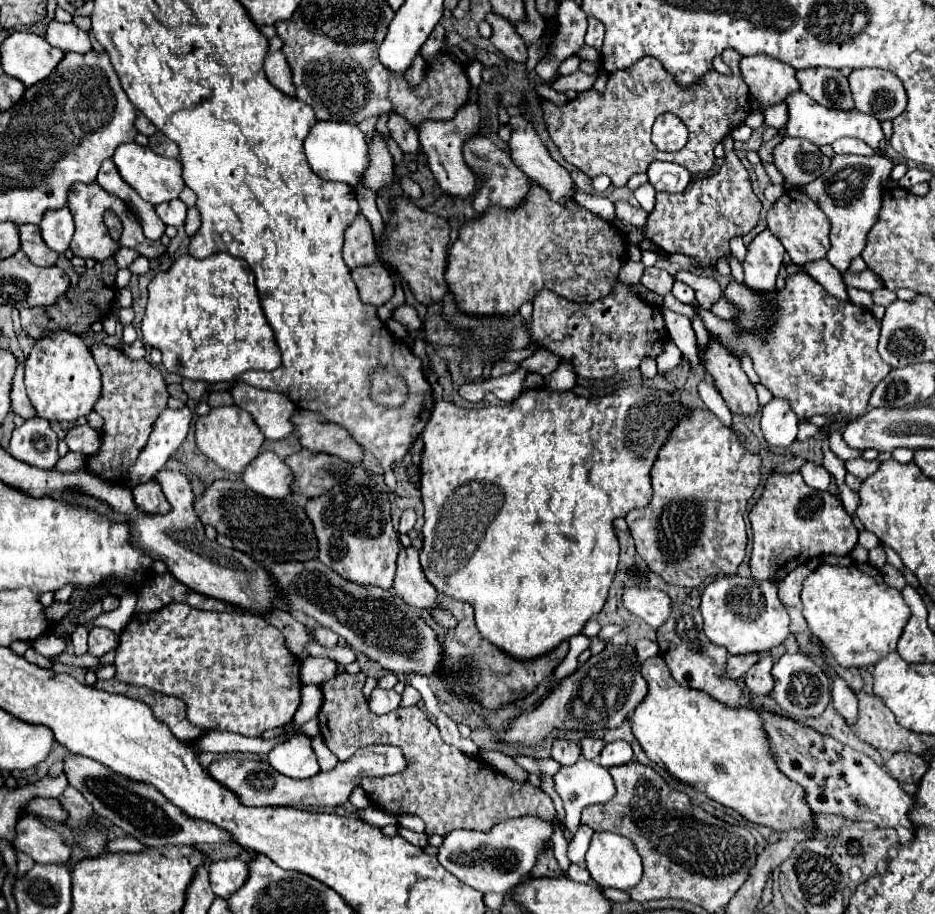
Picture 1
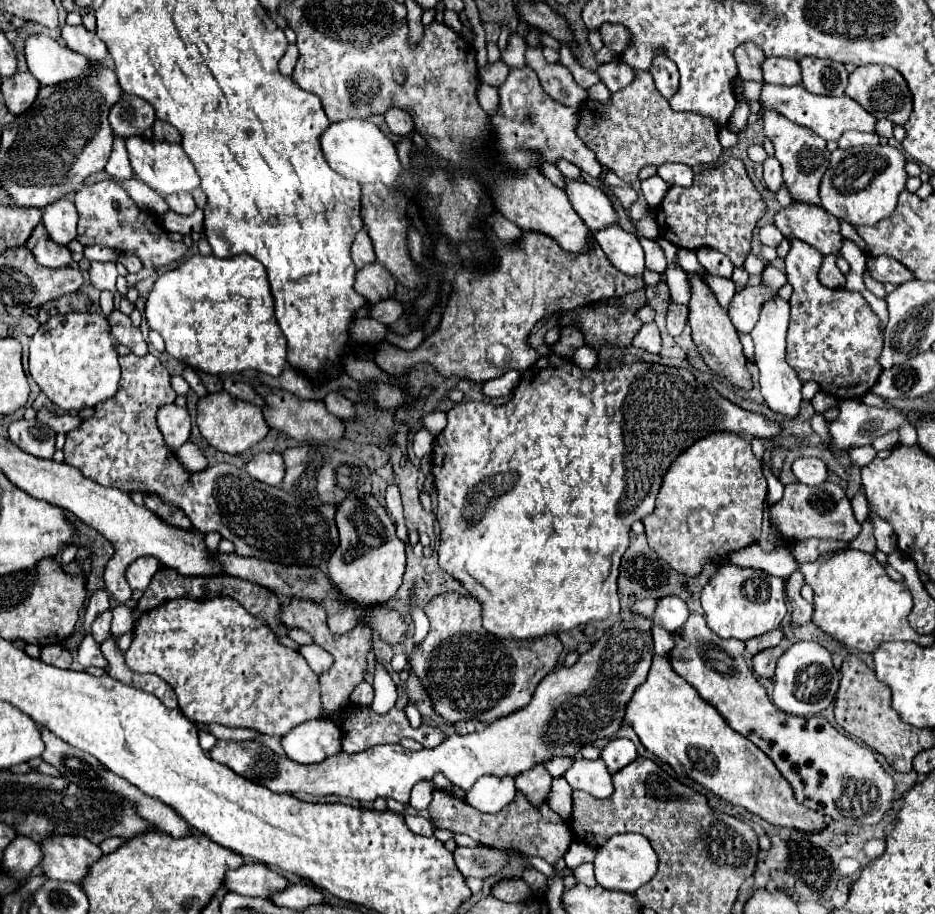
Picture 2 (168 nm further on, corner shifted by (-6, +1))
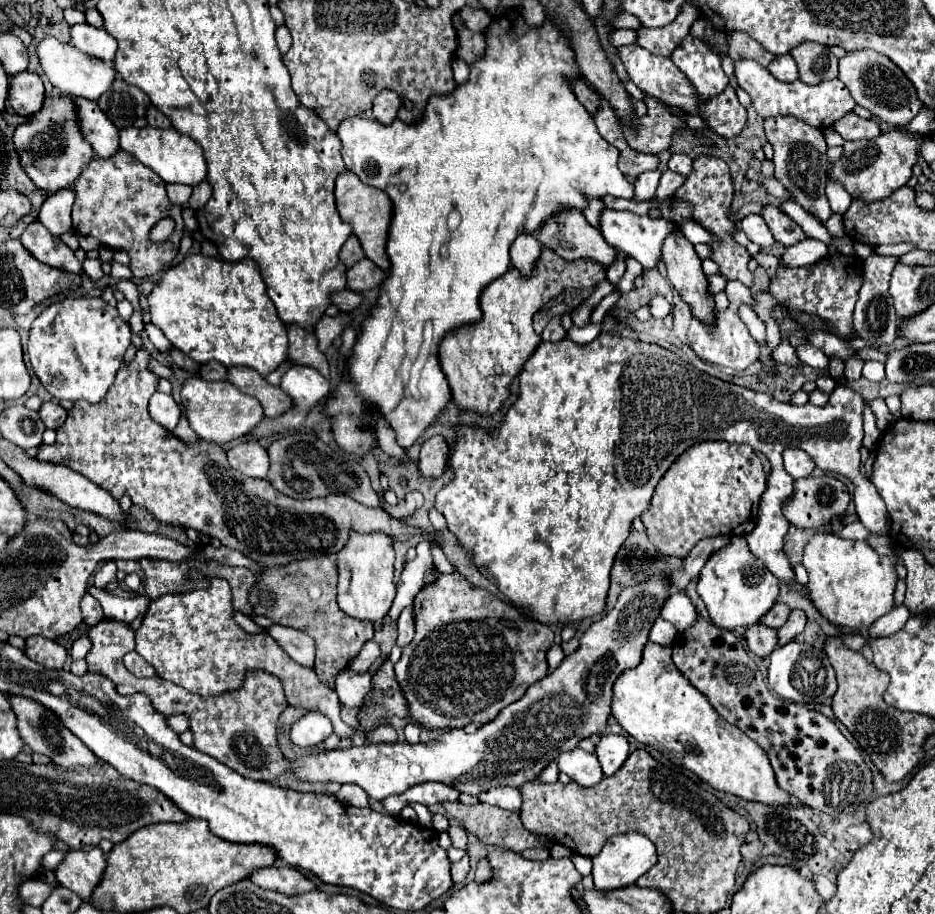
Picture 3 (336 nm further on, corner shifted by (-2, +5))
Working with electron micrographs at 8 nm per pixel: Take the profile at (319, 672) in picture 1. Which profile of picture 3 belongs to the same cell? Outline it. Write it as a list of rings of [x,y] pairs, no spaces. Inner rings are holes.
[[[273,624],[267,628],[267,634],[271,634],[271,638],[299,664],[303,666],[313,666],[313,660],[315,660],[315,642],[295,630],[295,628],[289,628],[289,626],[281,626],[281,624]]]

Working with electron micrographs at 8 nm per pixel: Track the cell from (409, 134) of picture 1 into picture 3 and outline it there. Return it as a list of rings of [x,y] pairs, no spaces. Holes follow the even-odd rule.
[[[383,90],[373,100],[373,114],[381,124],[391,124],[397,118],[401,98],[393,90]]]

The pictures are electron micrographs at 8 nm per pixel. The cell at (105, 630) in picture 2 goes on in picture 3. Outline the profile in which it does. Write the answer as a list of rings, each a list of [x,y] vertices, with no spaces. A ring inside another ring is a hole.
[[[91,594],[83,596],[83,600],[81,600],[81,612],[83,612],[83,620],[89,626],[95,626],[97,622],[103,620],[103,608],[101,608],[101,604]]]

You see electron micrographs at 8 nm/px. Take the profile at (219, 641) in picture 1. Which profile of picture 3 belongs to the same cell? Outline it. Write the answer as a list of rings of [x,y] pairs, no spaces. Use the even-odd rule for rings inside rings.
[[[213,578],[205,590],[185,594],[165,594],[149,602],[141,628],[137,630],[135,648],[155,670],[157,676],[183,686],[185,690],[201,696],[215,696],[225,690],[237,690],[247,670],[265,670],[279,676],[285,688],[287,702],[299,708],[311,708],[331,718],[341,738],[353,736],[353,730],[341,726],[337,692],[321,682],[313,668],[299,666],[291,660],[269,634],[247,634],[233,620],[231,588],[223,578]]]

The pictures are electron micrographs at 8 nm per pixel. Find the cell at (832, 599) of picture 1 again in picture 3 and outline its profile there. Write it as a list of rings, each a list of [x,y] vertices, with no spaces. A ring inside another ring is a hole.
[[[831,532],[813,534],[803,552],[803,566],[809,574],[807,588],[815,608],[833,626],[849,628],[855,632],[869,630],[877,618],[895,608],[893,592],[897,584],[897,550],[901,550],[901,546],[893,542],[893,554],[879,556],[867,542],[845,540]]]

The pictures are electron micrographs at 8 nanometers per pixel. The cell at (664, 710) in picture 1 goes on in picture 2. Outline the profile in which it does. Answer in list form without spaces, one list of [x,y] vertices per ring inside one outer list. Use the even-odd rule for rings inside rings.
[[[653,656],[647,680],[635,690],[627,704],[625,720],[633,726],[641,744],[651,754],[671,764],[677,772],[683,768],[685,776],[711,790],[715,796],[735,806],[743,806],[773,826],[813,834],[827,826],[823,816],[795,802],[791,784],[783,778],[773,760],[751,740],[735,732],[727,720],[673,670],[667,656]]]

